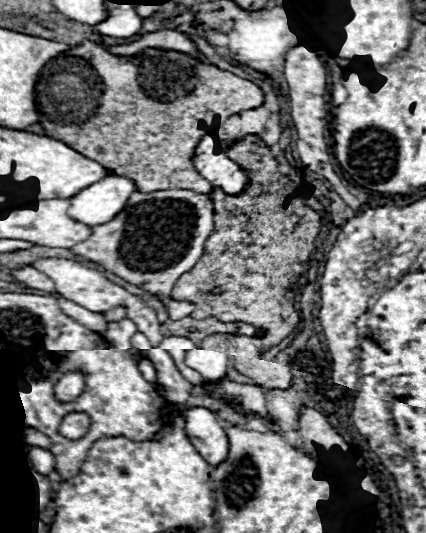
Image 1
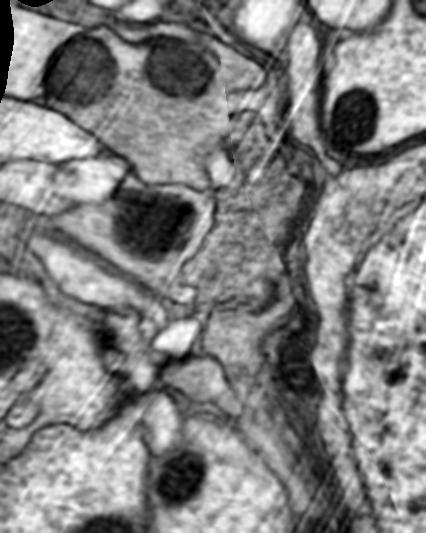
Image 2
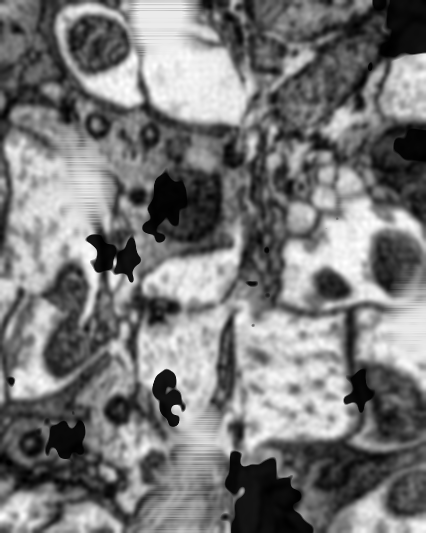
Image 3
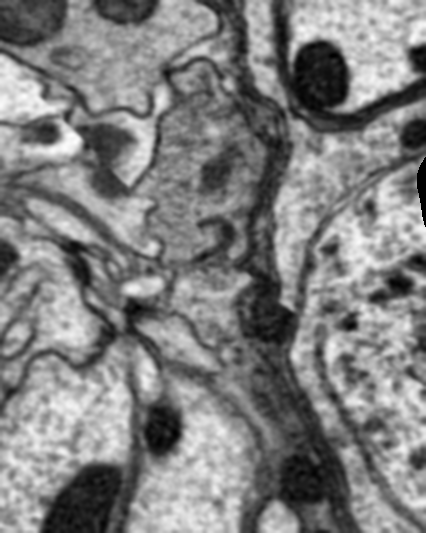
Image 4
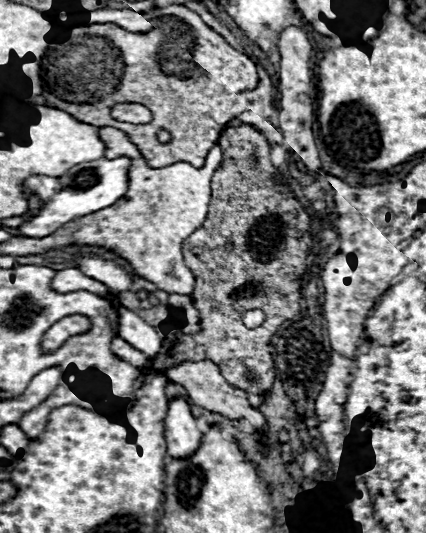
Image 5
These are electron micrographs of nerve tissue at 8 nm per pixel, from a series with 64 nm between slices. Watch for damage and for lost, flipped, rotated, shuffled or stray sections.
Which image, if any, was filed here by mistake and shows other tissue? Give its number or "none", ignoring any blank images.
3

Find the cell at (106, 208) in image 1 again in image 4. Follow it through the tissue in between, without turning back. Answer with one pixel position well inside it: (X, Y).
(48, 141)

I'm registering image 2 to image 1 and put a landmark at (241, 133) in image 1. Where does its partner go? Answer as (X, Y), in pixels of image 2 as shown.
(237, 110)

